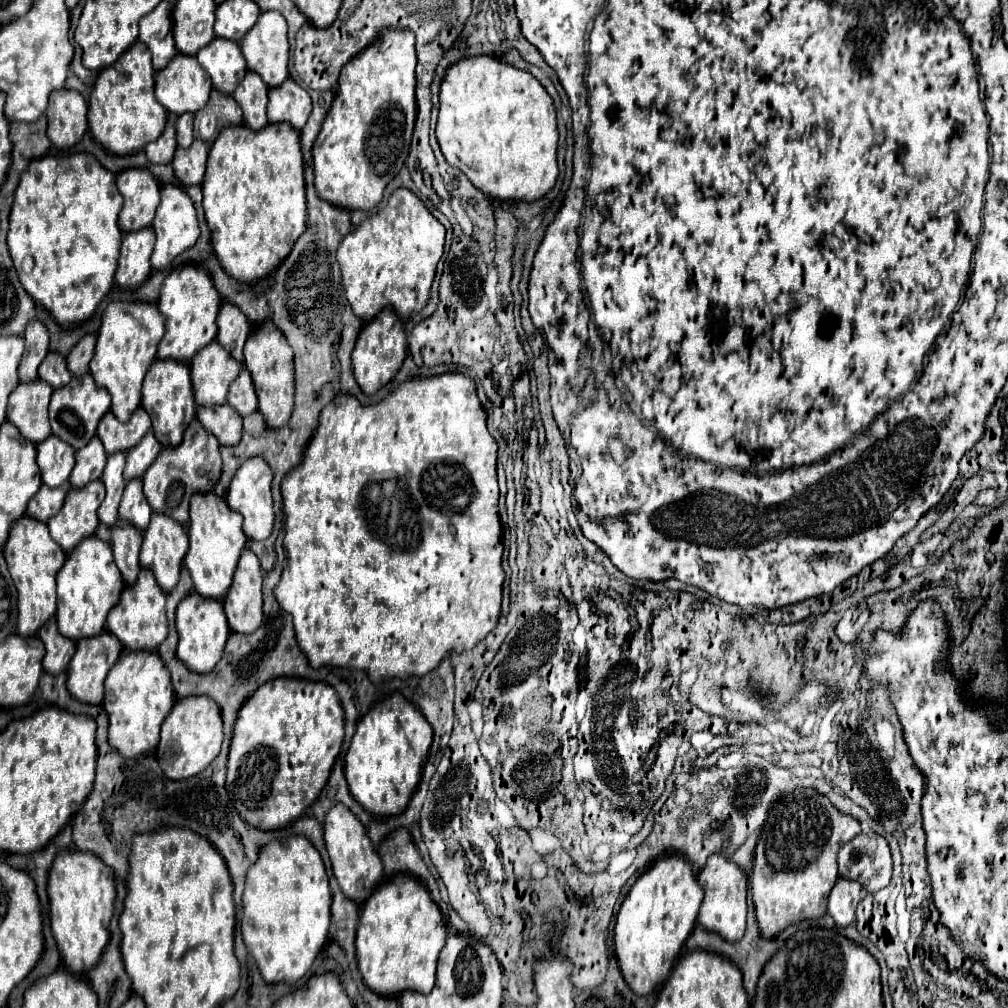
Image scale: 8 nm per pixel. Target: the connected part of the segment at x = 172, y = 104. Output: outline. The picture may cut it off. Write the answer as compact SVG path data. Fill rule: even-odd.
M177 54L167 68L155 76L155 96L171 114L199 112L207 104L213 82L195 56Z

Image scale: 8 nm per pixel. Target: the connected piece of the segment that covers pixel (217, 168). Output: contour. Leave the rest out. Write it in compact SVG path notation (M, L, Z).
M269 124L259 132L247 126L225 128L209 150L207 172L201 188L213 250L223 270L237 282L251 284L271 274L273 268L289 256L295 240L307 228L307 200L299 132L289 124Z

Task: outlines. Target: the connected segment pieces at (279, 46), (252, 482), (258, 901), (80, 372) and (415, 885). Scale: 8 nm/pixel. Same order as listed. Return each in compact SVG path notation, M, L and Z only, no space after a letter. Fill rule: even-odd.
M263 12L259 16L259 24L241 40L241 52L245 56L247 68L251 72L257 72L265 84L271 88L281 86L289 78L289 42L287 42L287 22L279 12Z
M255 456L255 458L249 458L235 474L231 486L229 486L229 492L227 492L227 504L231 510L243 514L243 530L247 534L247 538L251 540L265 540L269 538L271 530L273 530L273 520L275 520L275 514L273 514L273 498L271 498L271 480L273 480L273 472L269 468L269 464Z
M291 836L287 848L283 848L277 840L269 842L261 848L259 860L251 866L247 874L247 884L243 892L243 940L257 960L261 976L269 984L277 982L297 982L313 964L315 956L323 948L327 940L327 930L331 922L331 890L323 860L315 846L303 836Z
M87 334L69 352L69 356L67 356L67 368L71 370L73 376L85 376L89 372L89 362L91 362L91 358L95 354L95 340L97 338L93 334Z
M395 874L385 884L381 884L373 896L363 904L359 928L357 928L357 962L363 982L369 990L379 996L399 996L405 990L415 990L421 994L431 992L435 984L435 968L441 948L445 946L447 928L439 906L431 900L429 890L411 874Z

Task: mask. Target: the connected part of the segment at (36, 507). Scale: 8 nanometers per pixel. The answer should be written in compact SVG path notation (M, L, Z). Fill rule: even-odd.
M41 486L39 492L33 496L33 500L29 502L27 508L27 516L47 522L49 518L53 518L65 502L67 496L67 486L59 486L59 488L49 488L49 486Z

